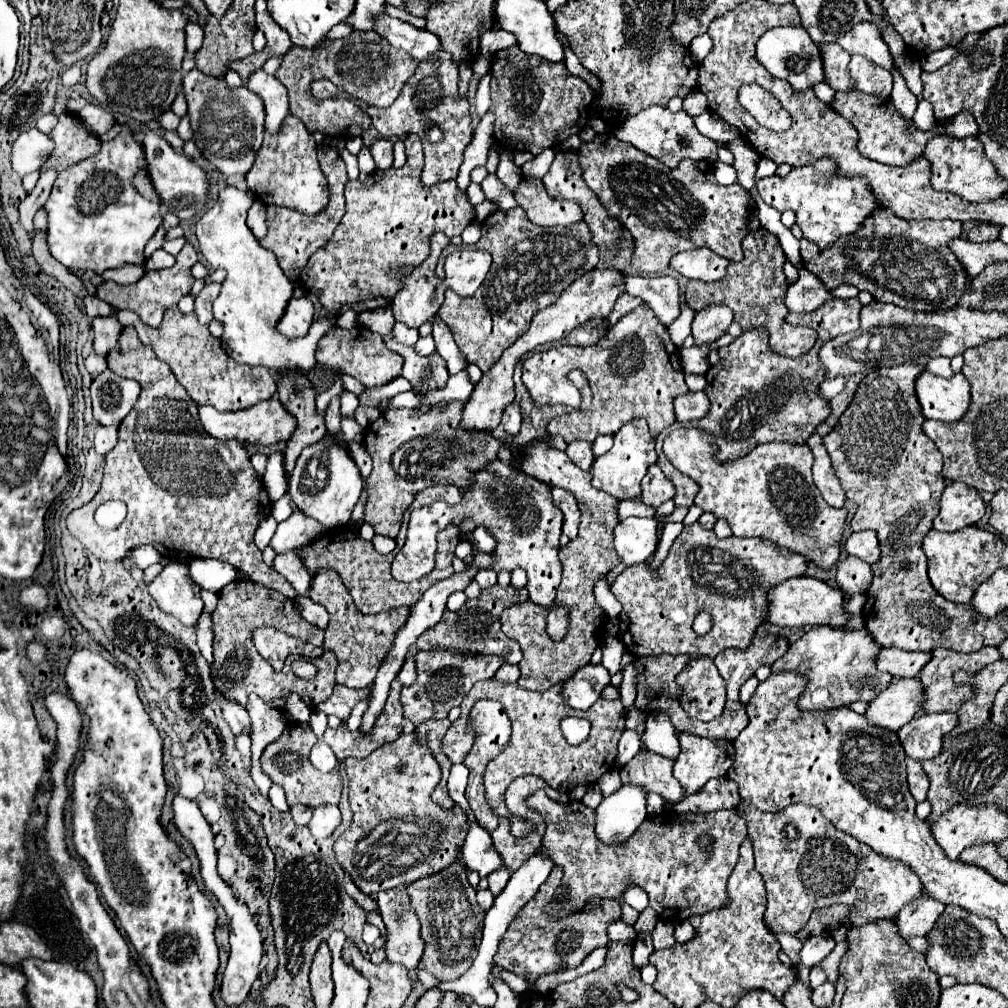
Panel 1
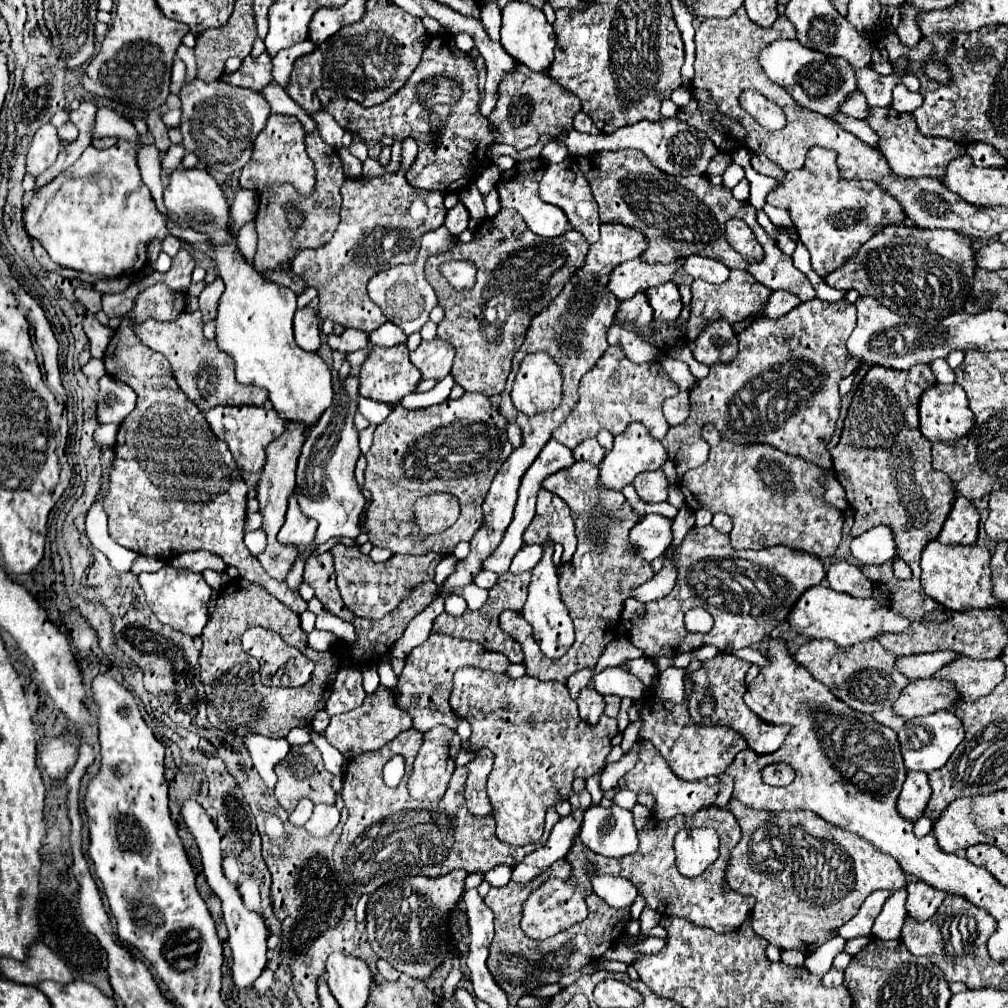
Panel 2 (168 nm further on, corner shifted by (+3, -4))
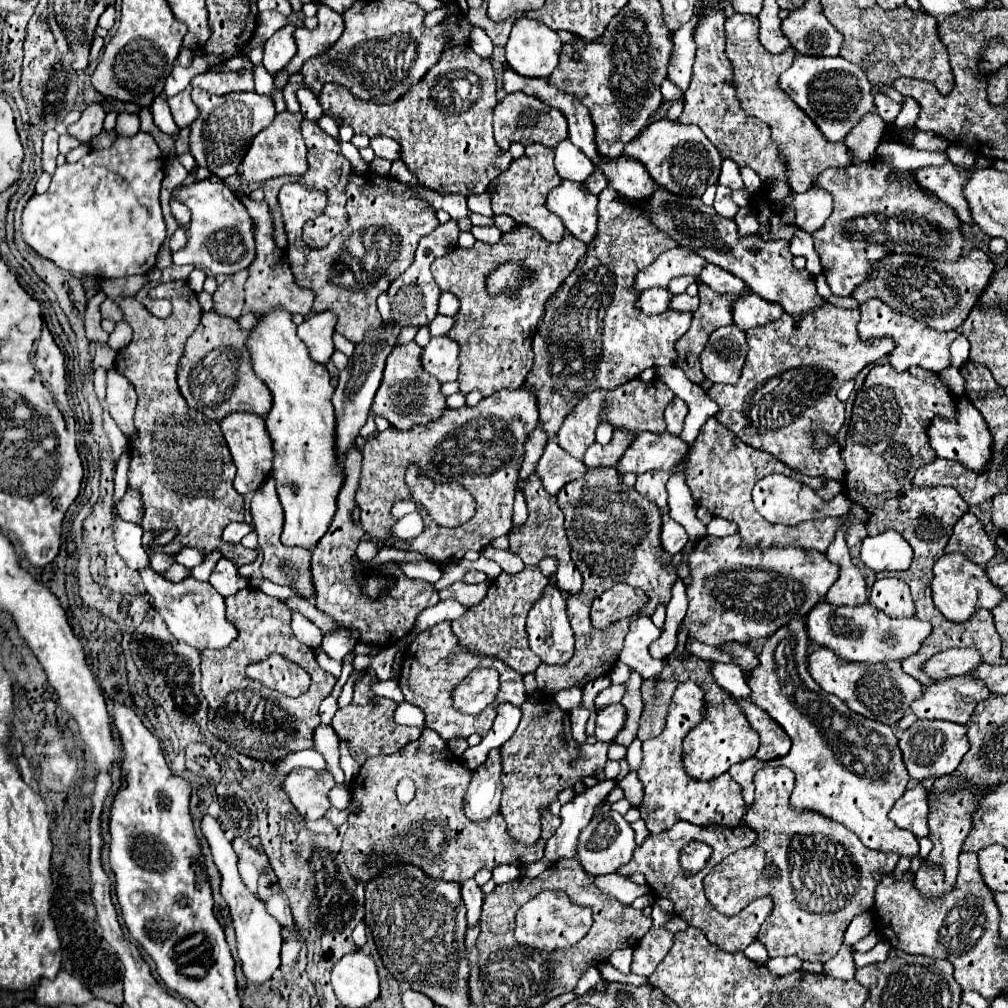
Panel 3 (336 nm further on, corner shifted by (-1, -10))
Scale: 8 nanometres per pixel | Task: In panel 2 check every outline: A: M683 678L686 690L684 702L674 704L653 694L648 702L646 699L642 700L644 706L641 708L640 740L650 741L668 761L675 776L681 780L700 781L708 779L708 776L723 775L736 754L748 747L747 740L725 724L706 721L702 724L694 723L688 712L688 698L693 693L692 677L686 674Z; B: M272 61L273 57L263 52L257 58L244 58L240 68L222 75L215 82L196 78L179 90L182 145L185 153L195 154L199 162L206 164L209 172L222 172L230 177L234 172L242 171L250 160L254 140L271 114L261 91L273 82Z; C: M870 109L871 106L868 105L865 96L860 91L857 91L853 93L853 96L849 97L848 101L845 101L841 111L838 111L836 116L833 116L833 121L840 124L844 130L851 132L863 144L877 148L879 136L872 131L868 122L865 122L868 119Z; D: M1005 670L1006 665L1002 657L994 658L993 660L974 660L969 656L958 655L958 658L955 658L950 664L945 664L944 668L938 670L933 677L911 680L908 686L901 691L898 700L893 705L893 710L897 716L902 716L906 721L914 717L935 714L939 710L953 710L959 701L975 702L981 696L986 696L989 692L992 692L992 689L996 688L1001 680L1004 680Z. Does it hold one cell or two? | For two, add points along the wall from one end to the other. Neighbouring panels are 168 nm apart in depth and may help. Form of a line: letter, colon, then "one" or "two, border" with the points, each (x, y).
A: one
B: two, border (221, 79), (232, 85), (247, 87), (260, 93)
C: two, border (840, 111), (852, 117), (864, 121)
D: two, border (933, 677), (947, 679), (954, 686), (961, 700)

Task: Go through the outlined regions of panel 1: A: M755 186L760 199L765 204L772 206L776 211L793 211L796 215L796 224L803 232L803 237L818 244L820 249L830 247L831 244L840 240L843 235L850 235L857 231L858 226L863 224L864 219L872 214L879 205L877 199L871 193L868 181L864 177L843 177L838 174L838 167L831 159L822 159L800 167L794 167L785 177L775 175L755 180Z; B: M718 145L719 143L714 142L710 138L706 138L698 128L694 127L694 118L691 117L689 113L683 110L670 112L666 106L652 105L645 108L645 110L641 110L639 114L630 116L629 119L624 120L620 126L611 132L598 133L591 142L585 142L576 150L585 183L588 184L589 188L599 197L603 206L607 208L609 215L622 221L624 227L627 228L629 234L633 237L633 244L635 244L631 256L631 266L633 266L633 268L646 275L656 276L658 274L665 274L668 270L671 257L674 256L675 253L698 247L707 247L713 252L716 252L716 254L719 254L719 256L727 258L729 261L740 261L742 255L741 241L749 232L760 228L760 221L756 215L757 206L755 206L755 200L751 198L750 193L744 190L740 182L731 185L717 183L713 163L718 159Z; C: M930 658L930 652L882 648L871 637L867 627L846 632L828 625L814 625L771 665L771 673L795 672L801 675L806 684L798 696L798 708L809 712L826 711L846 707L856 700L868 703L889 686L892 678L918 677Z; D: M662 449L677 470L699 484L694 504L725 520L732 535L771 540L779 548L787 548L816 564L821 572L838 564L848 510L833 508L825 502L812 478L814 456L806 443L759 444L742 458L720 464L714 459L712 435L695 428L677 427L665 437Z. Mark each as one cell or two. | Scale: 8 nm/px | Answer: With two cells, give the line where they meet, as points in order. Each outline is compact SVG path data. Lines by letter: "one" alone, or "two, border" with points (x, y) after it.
A: one
B: two, border (612, 130), (621, 139), (670, 167), (673, 167), (684, 158), (706, 159), (712, 163)
C: two, border (881, 647), (875, 657), (875, 665), (892, 677)
D: one

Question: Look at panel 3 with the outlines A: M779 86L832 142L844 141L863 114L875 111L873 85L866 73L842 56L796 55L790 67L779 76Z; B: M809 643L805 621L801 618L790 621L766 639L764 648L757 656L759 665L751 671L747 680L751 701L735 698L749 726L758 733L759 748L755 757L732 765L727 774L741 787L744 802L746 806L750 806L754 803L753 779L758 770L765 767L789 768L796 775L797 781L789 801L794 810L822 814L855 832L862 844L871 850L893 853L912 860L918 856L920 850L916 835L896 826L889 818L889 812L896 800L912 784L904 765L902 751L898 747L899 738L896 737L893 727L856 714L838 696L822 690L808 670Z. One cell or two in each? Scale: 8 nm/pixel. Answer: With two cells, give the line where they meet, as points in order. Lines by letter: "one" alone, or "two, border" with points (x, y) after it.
A: one
B: two, border (750, 701), (771, 717), (791, 740), (789, 750), (779, 757), (768, 761), (755, 757)

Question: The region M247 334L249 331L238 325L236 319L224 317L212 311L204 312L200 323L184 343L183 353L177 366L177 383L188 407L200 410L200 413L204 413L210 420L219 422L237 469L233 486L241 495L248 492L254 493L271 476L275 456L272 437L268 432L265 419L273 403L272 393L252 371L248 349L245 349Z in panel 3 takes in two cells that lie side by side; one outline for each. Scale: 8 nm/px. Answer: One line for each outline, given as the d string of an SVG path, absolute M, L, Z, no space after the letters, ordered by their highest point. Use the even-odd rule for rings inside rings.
M204 312L200 323L184 343L183 353L177 366L177 383L180 393L190 409L200 410L216 422L223 421L225 416L234 412L251 412L257 416L266 417L273 403L272 393L264 382L252 371L248 349L245 349L245 339L249 331L238 325L236 319L224 317L214 312Z
M234 412L225 416L223 421L219 422L219 426L237 469L233 481L234 489L241 495L248 492L254 493L271 476L275 456L272 437L268 432L265 417L251 412Z

